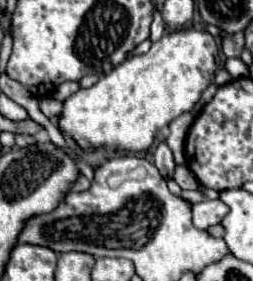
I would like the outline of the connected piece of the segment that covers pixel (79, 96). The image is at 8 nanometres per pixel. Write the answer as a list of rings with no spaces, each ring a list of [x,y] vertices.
[[[186,29],[166,33],[160,41],[152,43],[146,55],[126,59],[90,89],[80,89],[68,97],[58,117],[58,127],[84,151],[102,147],[132,153],[148,151],[162,127],[194,107],[200,93],[212,83],[216,69],[218,45],[208,31]]]

